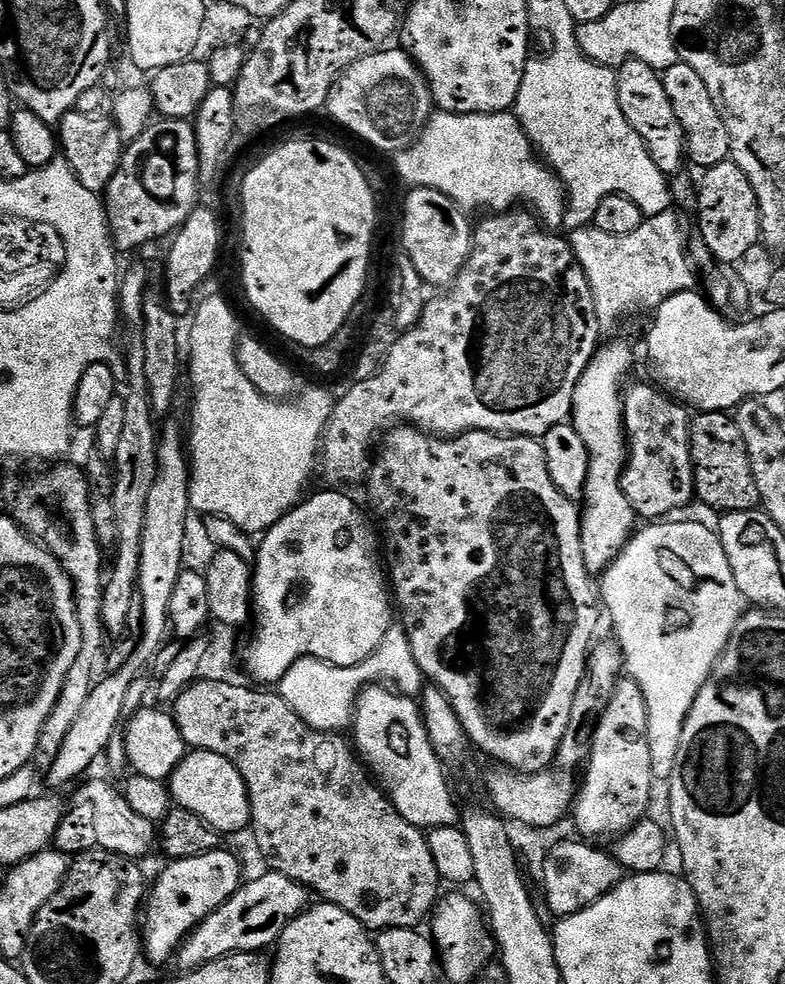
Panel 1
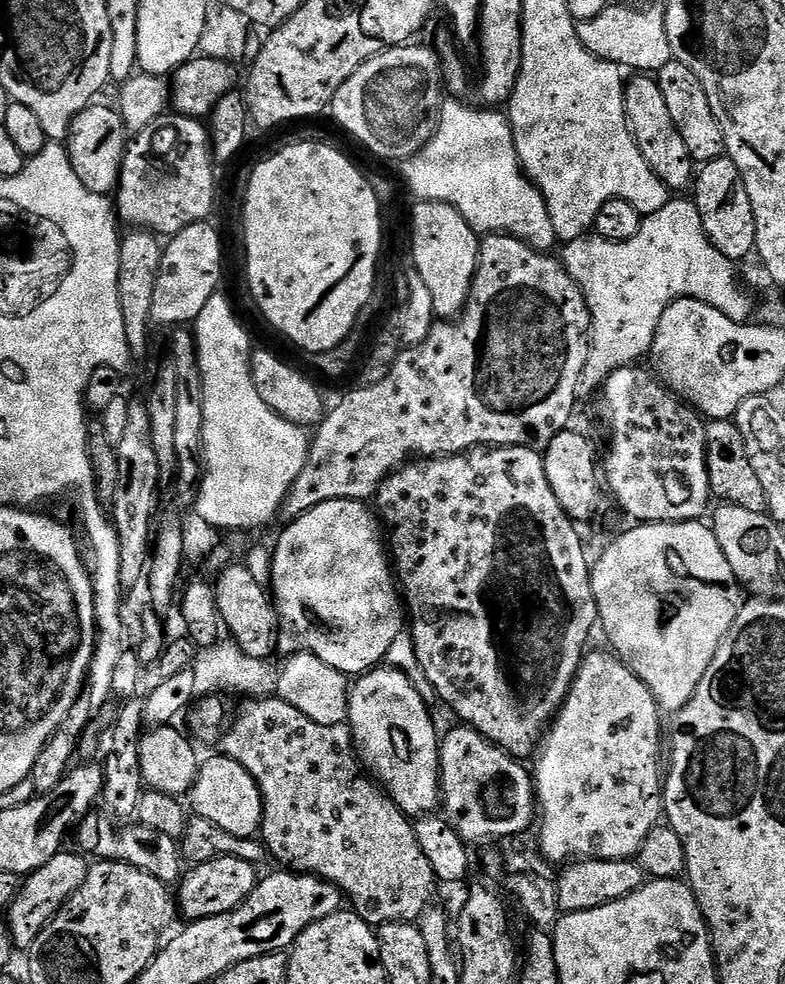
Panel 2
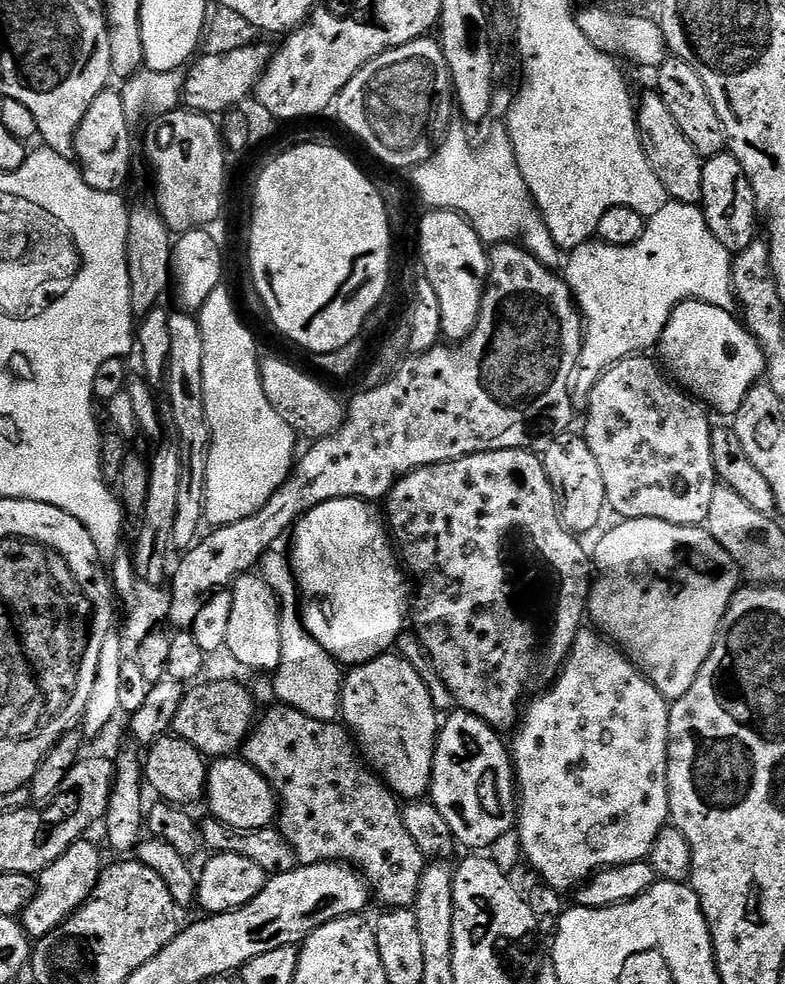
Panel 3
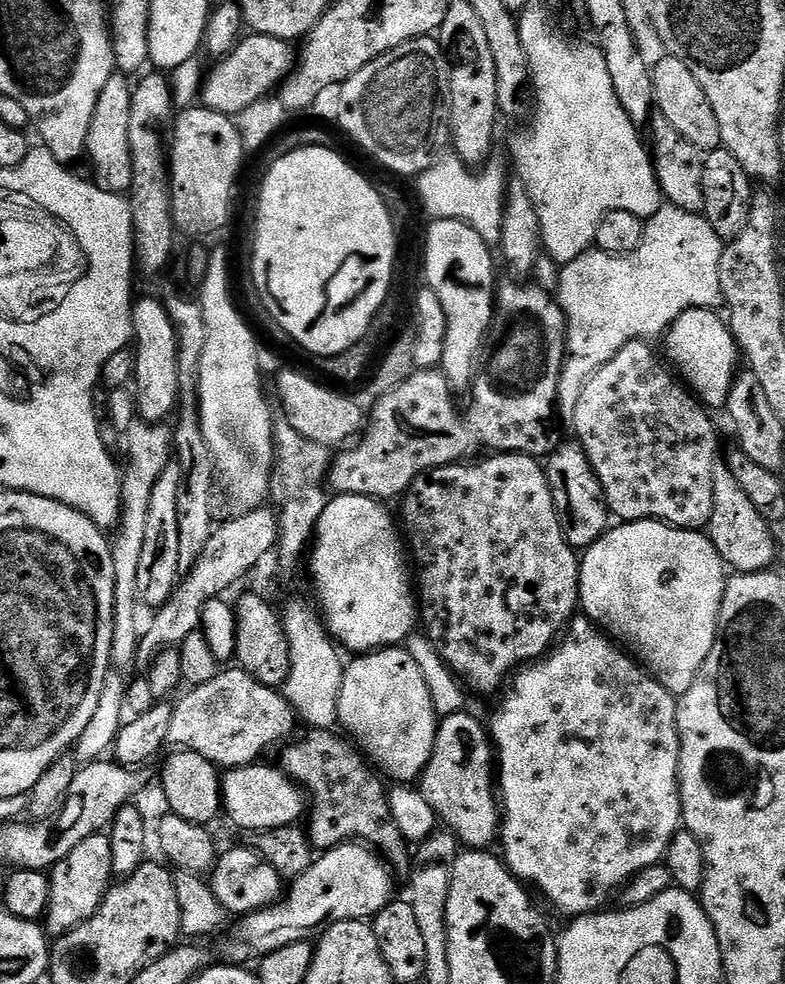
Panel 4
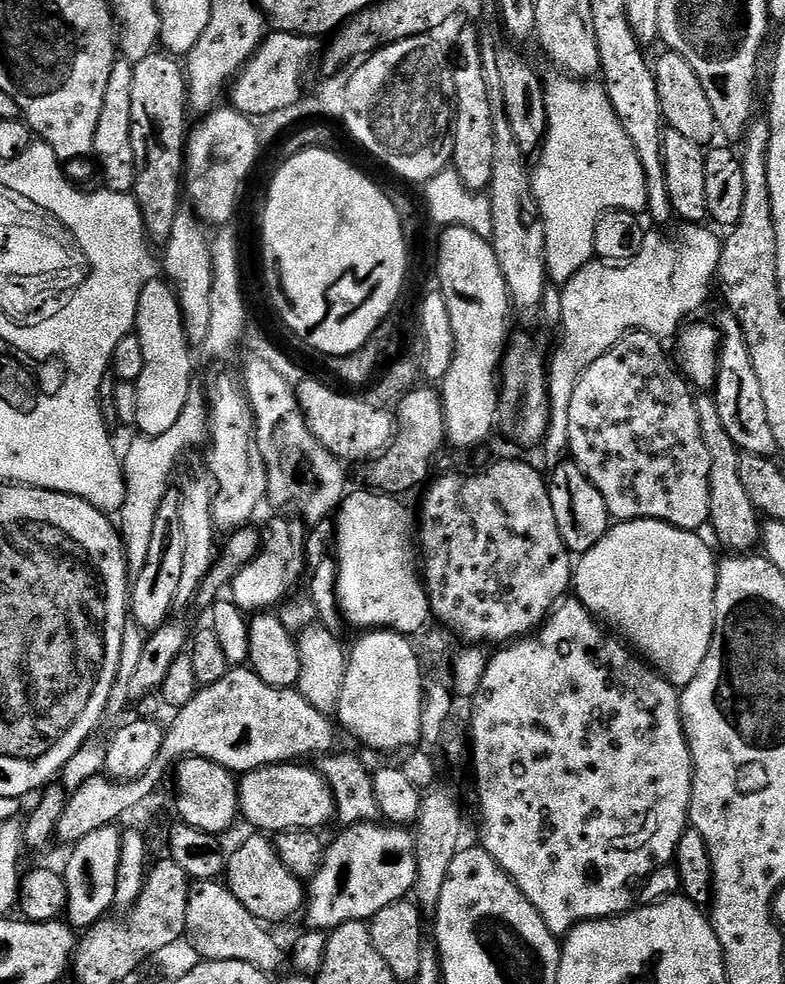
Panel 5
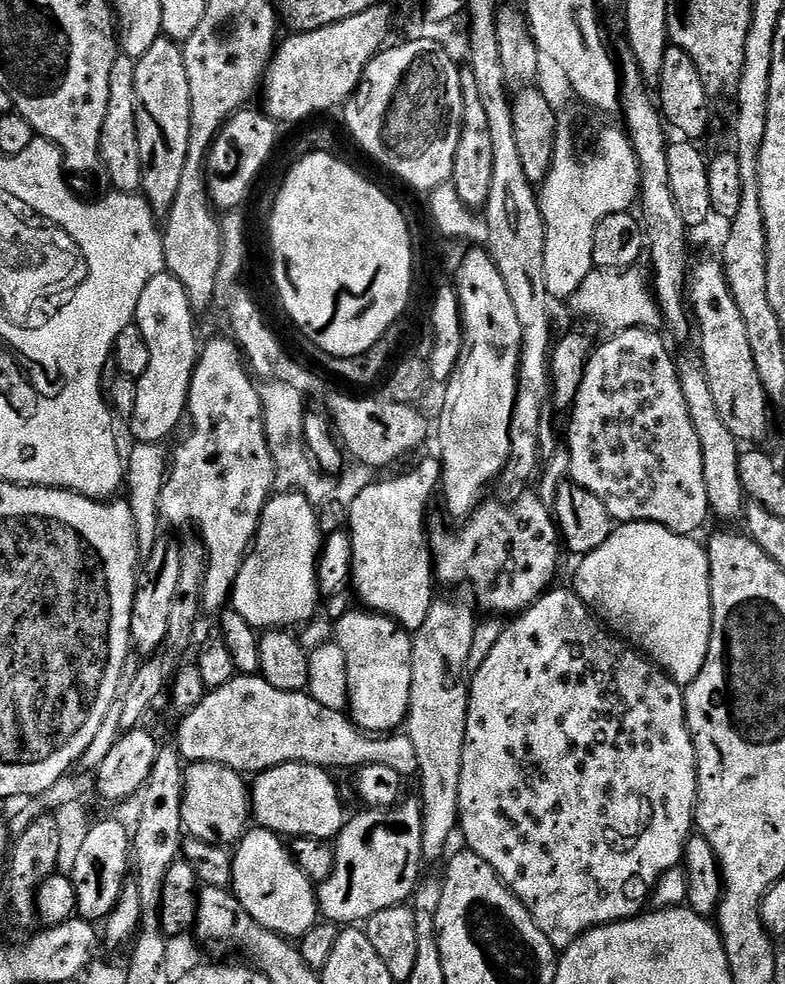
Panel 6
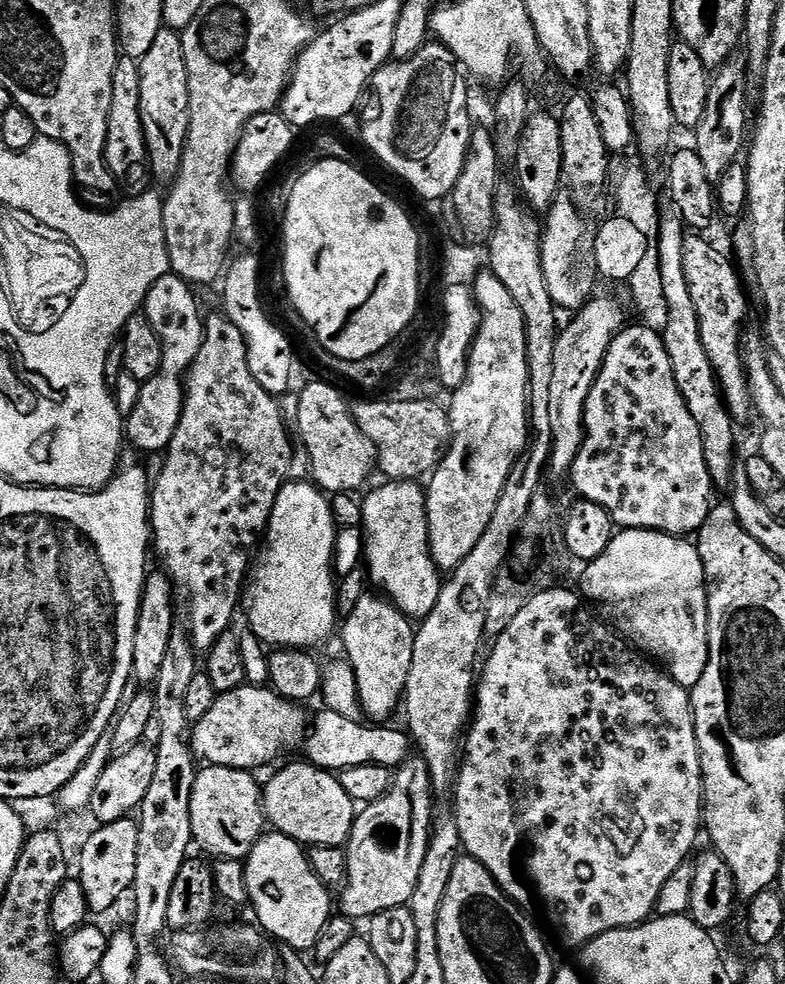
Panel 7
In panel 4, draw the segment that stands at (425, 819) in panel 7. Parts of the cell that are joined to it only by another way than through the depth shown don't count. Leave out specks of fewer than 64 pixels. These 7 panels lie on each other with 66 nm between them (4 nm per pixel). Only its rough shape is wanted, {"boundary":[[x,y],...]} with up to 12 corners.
{"boundary":[[363,842],[327,849],[283,899],[241,919],[248,962],[329,924],[371,921],[393,869]]}

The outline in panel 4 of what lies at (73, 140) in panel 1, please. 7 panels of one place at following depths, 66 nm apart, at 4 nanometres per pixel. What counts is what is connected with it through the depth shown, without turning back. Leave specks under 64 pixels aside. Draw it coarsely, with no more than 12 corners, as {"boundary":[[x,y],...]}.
{"boundary":[[133,81],[102,86],[88,135],[96,187],[131,193]]}

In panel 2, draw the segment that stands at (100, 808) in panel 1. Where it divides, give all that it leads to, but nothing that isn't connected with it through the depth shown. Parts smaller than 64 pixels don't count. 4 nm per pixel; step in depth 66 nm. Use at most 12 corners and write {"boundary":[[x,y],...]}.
{"boundary":[[95,814],[74,832],[84,854],[123,860],[179,885],[177,841],[139,822],[115,832]]}

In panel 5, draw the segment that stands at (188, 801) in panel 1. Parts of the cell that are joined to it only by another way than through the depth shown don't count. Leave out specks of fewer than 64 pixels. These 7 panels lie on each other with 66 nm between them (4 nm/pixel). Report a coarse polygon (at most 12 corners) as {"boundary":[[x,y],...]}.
{"boundary":[[296,762],[238,780],[239,811],[264,834],[323,829],[328,783]]}

